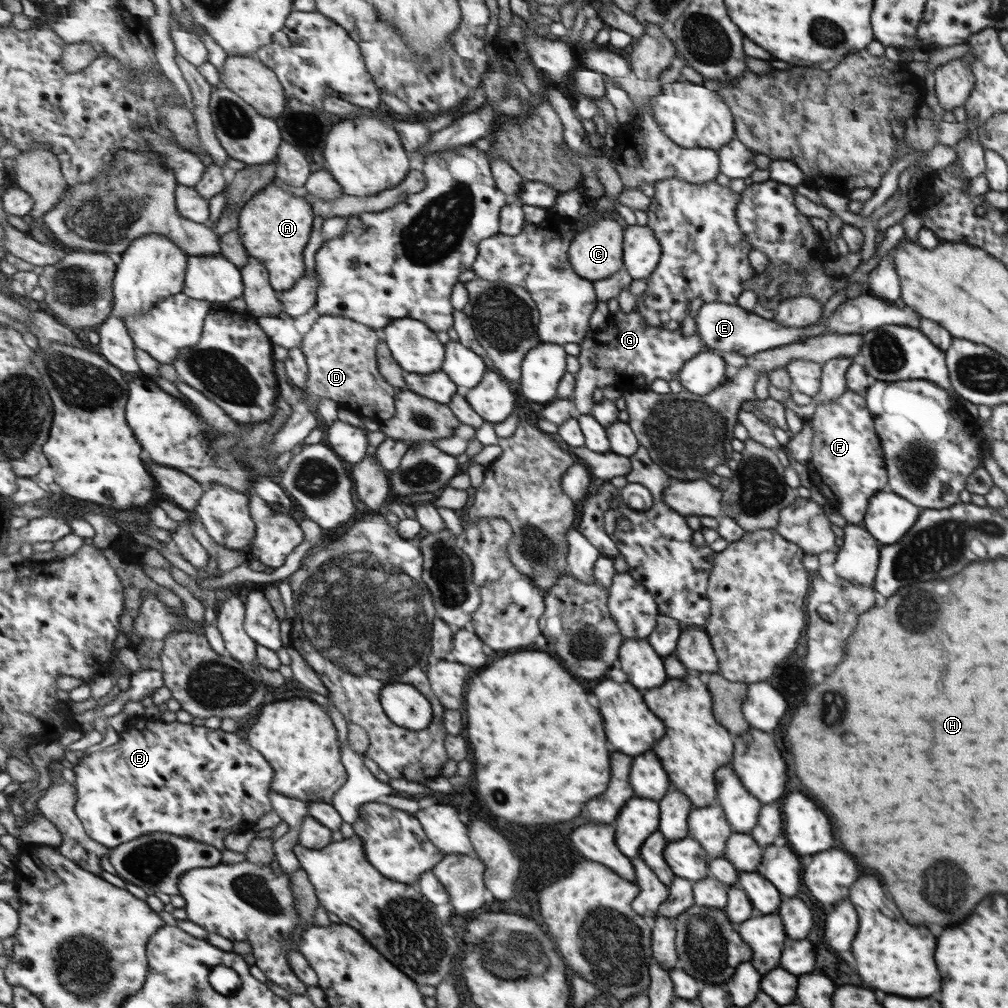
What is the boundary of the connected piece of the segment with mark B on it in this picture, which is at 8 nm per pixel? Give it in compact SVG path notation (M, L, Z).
M150 720L144 729L128 727L117 743L83 755L73 769L78 790L76 813L87 834L108 849L153 832L167 832L224 851L225 836L253 831L257 820L274 810L271 792L276 772L261 751L233 732L205 725Z

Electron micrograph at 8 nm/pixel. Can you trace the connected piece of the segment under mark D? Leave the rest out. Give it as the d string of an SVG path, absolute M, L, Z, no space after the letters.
M319 316L310 331L304 335L302 344L309 371L308 381L303 389L306 395L292 406L293 414L285 427L277 433L271 446L263 445L265 452L270 455L296 452L303 445L303 440L311 434L311 430L319 426L319 400L324 398L330 398L379 423L393 419L396 416L396 396L399 391L390 382L386 382L379 372L377 344L382 338L381 331L351 317Z

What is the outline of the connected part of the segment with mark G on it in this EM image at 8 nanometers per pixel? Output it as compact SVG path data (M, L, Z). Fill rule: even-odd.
M618 309L616 313L607 317L603 328L592 330L589 336L578 342L580 351L576 358L580 367L574 374L574 393L571 398L575 406L575 414L590 414L590 409L594 405L591 394L597 384L603 380L599 376L601 368L609 368L630 386L647 388L655 378L666 381L675 378L683 364L698 352L717 352L708 348L708 345L701 345L701 342L703 340L696 332L685 336L679 328L675 330L657 328L648 324L643 315L635 310L627 313Z

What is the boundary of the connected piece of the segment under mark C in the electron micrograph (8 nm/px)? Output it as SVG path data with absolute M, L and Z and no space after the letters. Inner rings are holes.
M597 218L585 229L578 229L568 246L568 260L572 268L587 280L604 279L621 268L621 234L623 228L609 218Z

